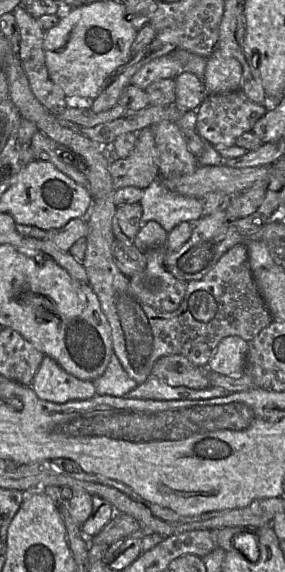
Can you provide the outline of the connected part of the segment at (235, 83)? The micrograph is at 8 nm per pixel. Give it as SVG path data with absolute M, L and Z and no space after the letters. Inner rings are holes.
M216 50L206 60L204 85L208 94L240 90L242 66L229 53Z

